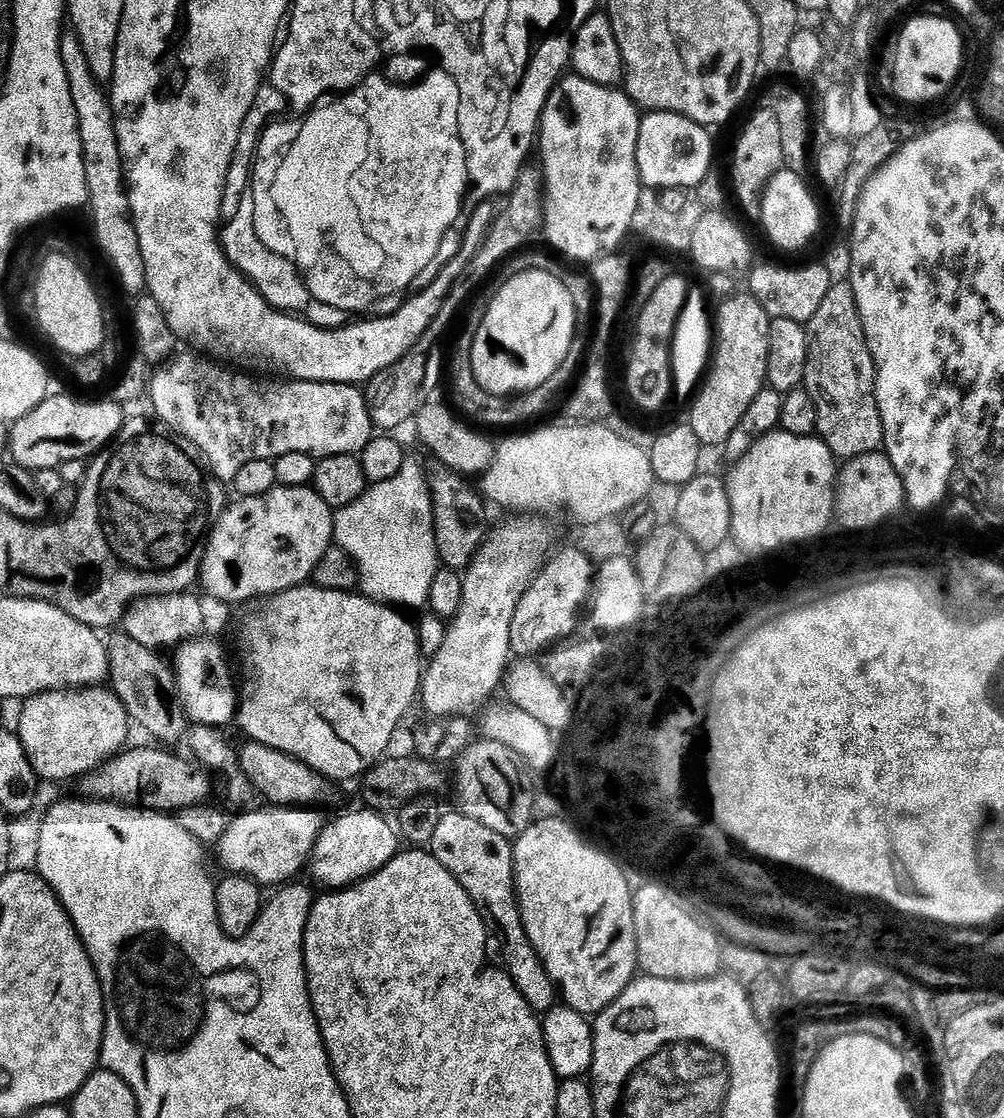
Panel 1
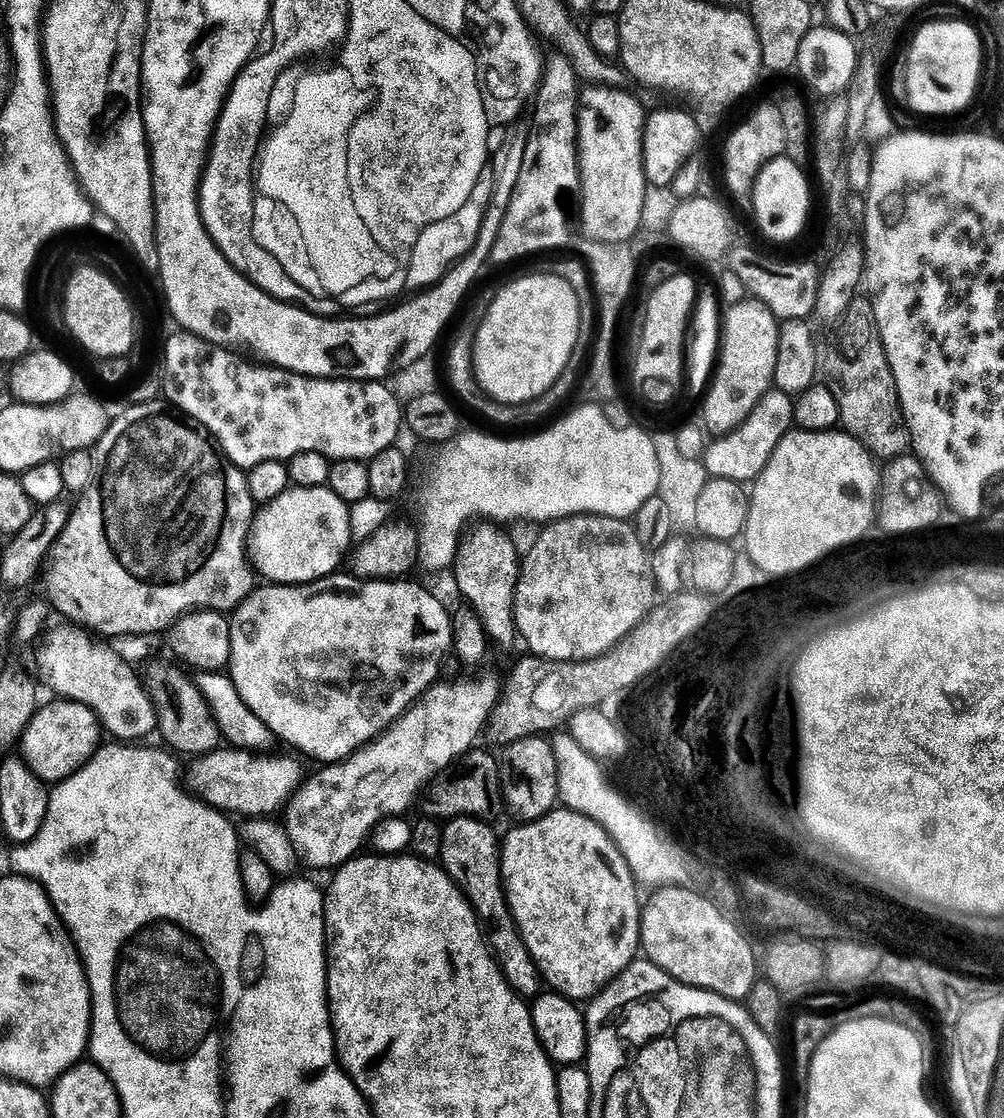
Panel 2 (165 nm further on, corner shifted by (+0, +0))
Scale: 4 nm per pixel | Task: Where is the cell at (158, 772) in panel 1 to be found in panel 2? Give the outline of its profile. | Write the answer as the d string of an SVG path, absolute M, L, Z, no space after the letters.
M221 746L216 751L206 753L205 756L191 761L192 769L187 769L186 780L191 791L199 796L205 804L211 808L219 808L225 814L237 812L240 818L271 817L279 813L292 799L293 794L300 789L300 785L306 779L306 771L292 756L263 756L260 750L249 750L247 748L236 748L231 746Z

